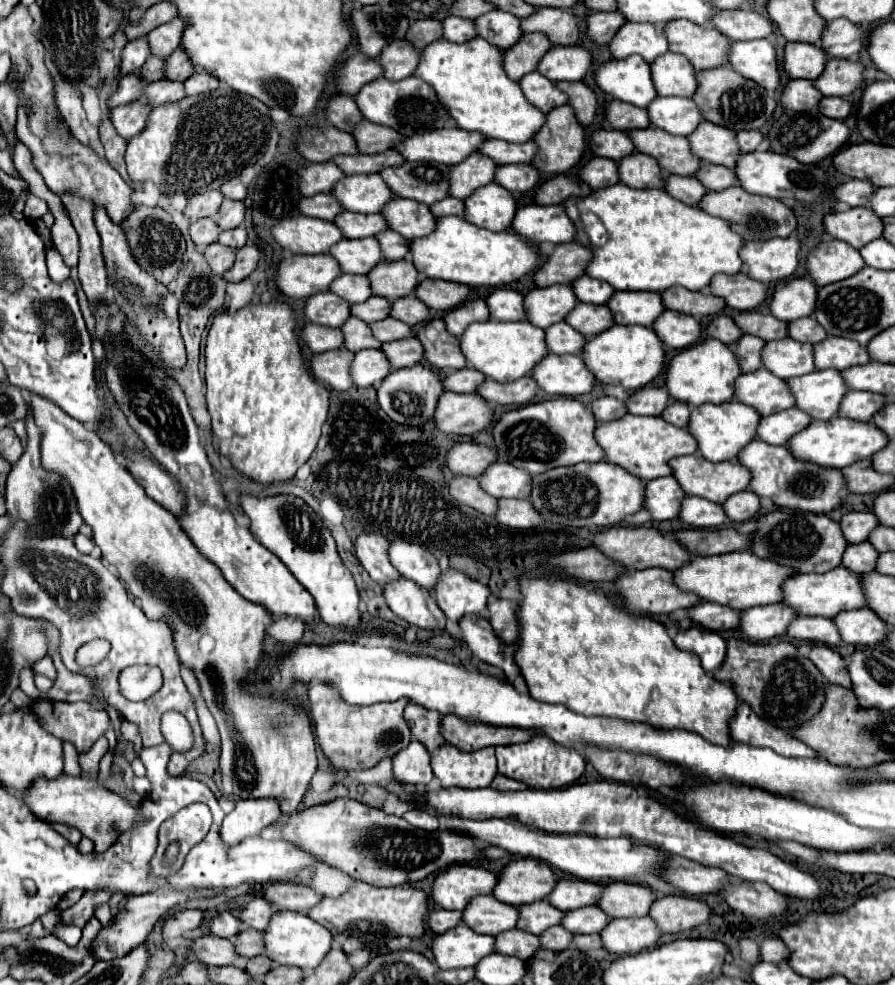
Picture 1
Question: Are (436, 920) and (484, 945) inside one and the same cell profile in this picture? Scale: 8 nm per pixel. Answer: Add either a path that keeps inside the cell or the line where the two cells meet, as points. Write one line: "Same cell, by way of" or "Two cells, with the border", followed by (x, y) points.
Two cells, with the border (435, 935), (443, 934), (444, 932), (450, 930), (450, 928), (455, 928), (456, 926), (458, 926), (458, 924), (462, 923)

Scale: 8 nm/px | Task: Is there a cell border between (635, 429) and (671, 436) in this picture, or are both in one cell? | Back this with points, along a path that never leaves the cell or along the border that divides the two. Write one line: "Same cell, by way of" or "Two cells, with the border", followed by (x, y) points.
Same cell, by way of (653, 428)

